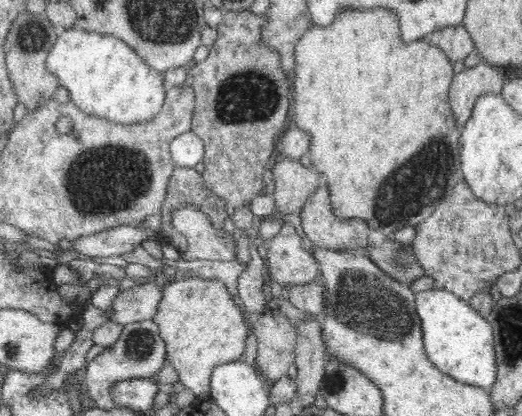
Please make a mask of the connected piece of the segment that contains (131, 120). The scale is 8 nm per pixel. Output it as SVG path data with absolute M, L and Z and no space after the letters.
M79 27L58 30L58 37L45 59L45 69L59 80L59 85L68 89L70 102L90 117L105 117L121 124L137 124L151 120L161 112L165 100L164 76L139 57L139 53L125 45L121 39L96 32L81 31Z

